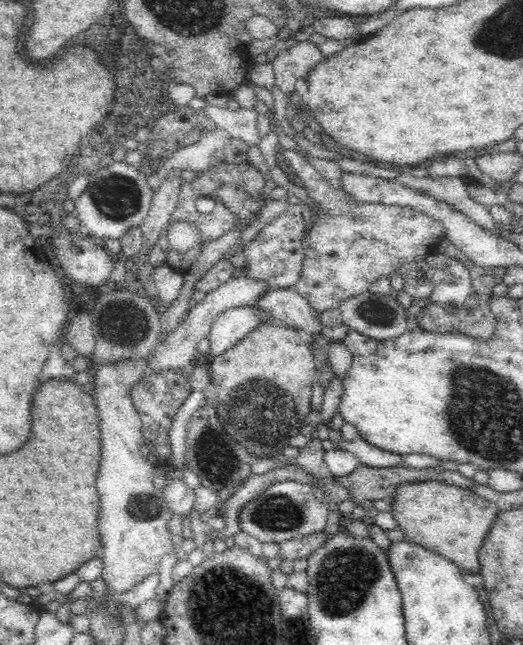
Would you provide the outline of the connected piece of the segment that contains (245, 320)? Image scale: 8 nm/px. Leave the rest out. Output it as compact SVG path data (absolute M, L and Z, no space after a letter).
M255 306L229 308L219 314L208 332L210 353L206 360L222 354L240 342L258 324L264 322L263 311Z

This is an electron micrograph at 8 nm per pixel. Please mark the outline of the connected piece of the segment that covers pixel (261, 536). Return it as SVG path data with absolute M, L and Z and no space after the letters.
M284 480L269 486L254 500L242 506L240 527L242 531L260 542L281 542L320 532L327 523L330 500L320 486Z

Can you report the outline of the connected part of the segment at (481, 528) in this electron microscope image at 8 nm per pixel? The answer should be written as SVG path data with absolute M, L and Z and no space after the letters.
M428 481L398 486L390 506L407 540L451 560L460 570L480 574L479 550L500 511L495 503L476 495L470 488Z

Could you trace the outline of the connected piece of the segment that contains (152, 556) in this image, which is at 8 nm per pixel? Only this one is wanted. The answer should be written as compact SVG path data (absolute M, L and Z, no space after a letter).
M154 350L140 360L118 360L114 364L105 364L96 360L90 367L90 373L94 372L95 405L99 416L101 430L100 444L102 444L102 464L98 474L98 494L102 502L102 514L100 514L99 533L101 534L102 580L107 588L105 601L113 601L117 595L132 590L136 584L140 584L144 578L158 572L160 561L164 555L175 551L171 537L167 529L168 522L173 517L173 512L168 508L162 490L154 487L155 466L152 458L141 455L141 446L148 444L143 438L142 423L139 412L132 402L131 390L139 384L149 370L150 356Z

